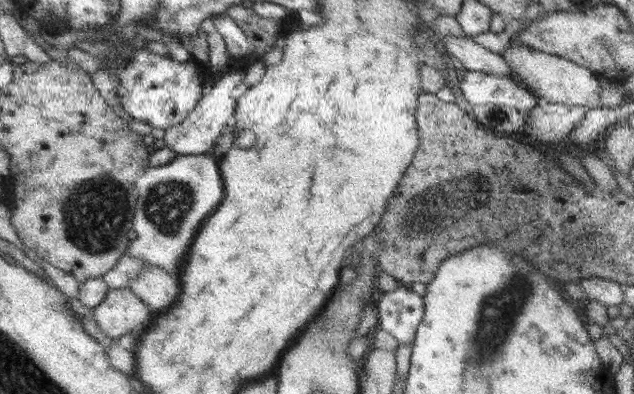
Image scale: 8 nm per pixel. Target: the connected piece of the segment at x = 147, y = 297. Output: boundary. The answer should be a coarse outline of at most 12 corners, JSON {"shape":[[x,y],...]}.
{"shape":[[147,264],[128,289],[158,314],[177,302],[177,275]]}

